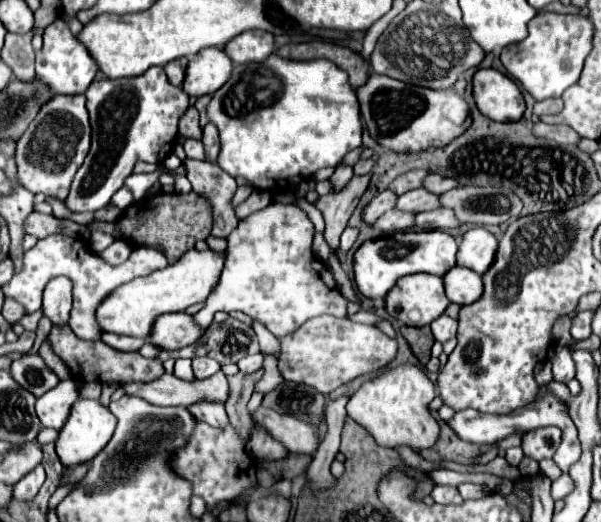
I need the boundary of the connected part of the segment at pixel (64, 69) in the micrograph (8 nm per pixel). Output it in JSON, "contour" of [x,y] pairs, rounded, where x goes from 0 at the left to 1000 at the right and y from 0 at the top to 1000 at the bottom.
{"contour":[[[90,40],[73,56],[73,86],[60,98],[60,144],[90,170],[97,182],[138,180],[163,140],[160,117],[150,109],[143,90],[116,63],[106,40]]]}

